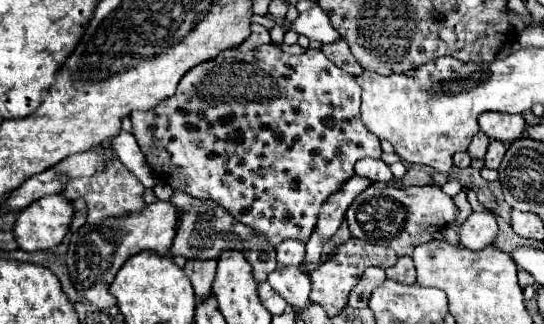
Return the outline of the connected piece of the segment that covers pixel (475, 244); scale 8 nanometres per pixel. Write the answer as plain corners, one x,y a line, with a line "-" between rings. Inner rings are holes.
471,213
465,223
457,227
459,245
463,245
469,251
485,249
487,245
493,245
497,235
497,221
491,213

